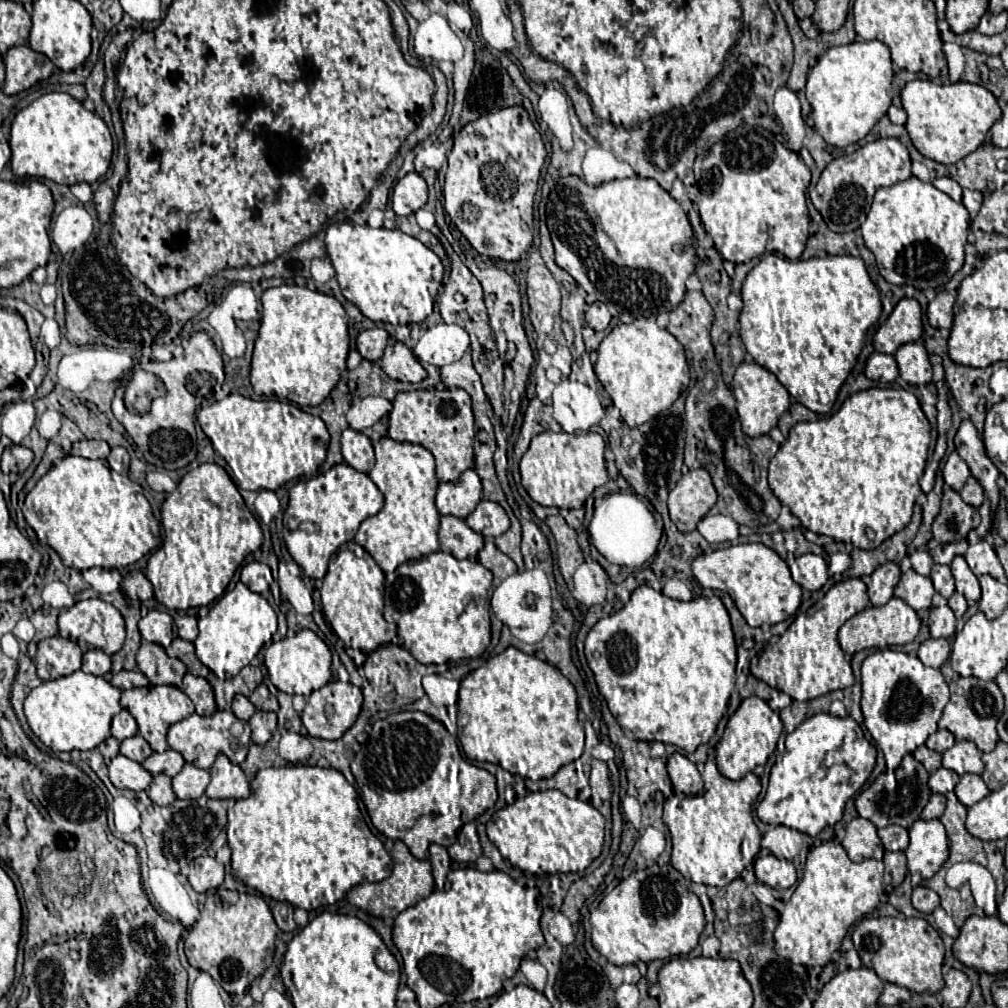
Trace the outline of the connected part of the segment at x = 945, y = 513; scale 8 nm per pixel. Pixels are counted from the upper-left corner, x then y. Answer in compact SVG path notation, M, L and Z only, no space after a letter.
M947 487L943 491L941 511L933 521L933 539L937 543L957 543L967 537L971 529L977 527L977 509L961 499L957 491Z

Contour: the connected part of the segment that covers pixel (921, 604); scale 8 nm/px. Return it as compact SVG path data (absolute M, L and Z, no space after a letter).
M913 569L903 573L897 587L895 587L895 597L903 599L915 611L929 609L933 593L935 593L935 589L933 589L931 579L915 573Z

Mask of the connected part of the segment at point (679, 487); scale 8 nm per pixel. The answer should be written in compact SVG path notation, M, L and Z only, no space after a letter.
M705 467L687 471L669 493L669 515L679 531L687 533L697 527L705 513L715 505L717 491Z

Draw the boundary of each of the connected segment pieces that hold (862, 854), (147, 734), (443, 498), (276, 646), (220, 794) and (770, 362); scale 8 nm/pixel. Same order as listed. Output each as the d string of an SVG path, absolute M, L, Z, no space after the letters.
M855 817L847 825L847 835L841 843L851 861L863 861L869 857L883 859L883 853L885 853L875 825L863 817Z
M147 685L147 687L137 687L137 689L127 689L121 693L121 705L135 717L139 725L139 735L151 745L153 751L163 753L167 745L167 729L195 713L195 705L187 695L177 689L177 687L157 687L157 685Z
M475 469L465 471L453 483L439 483L435 501L441 515L455 515L465 519L481 501L481 479Z
M303 629L295 633L293 637L285 637L281 641L275 641L265 651L265 665L269 671L271 683L289 695L305 695L309 697L315 689L321 689L331 679L331 651L325 645L321 637L317 637L313 631Z
M219 755L211 767L211 783L205 795L211 799L245 799L251 789L243 769L231 763L227 755Z
M769 254L749 271L741 289L741 299L745 305L739 317L739 331L753 361L769 369L797 403L815 413L829 413L839 387L845 383L861 353L867 329L881 315L879 291L869 279L863 259L851 255L826 255L803 261Z

